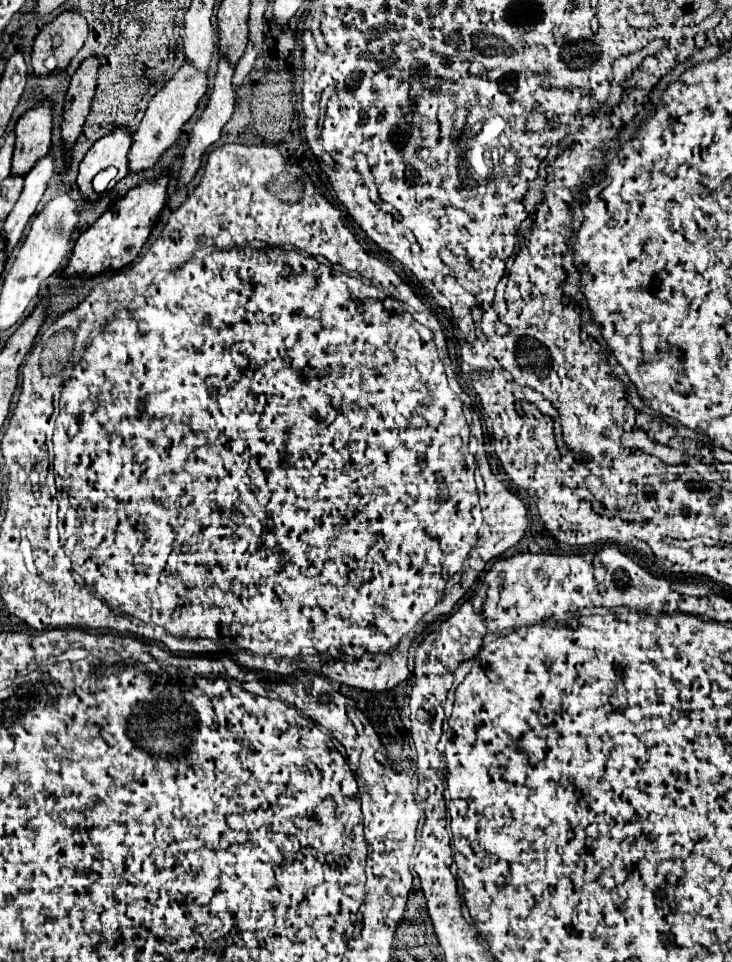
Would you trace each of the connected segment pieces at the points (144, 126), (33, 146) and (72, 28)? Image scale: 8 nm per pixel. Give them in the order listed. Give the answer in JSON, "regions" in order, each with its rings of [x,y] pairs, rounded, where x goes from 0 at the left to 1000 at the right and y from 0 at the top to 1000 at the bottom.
{"regions":[[[[251,67],[230,85],[227,89],[202,106],[202,114],[183,137],[180,154],[175,158],[175,177],[178,179],[197,179],[205,177],[219,162],[243,146],[243,139],[249,131],[257,127],[257,123],[268,116],[268,110],[273,102],[281,98],[284,81],[279,75],[270,75],[265,69]]],[[[68,104],[55,106],[49,112],[38,114],[19,133],[22,150],[16,164],[16,181],[36,183],[55,162],[68,156],[71,143],[71,108]]],[[[85,12],[71,25],[63,25],[49,37],[44,50],[44,71],[49,79],[60,79],[60,62],[74,58],[79,71],[90,73],[96,62],[115,48],[120,37],[117,21],[107,12]]]]}

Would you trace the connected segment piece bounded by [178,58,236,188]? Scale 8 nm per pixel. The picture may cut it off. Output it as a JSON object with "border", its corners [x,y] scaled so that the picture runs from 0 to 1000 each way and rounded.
{"border":[[[303,60],[301,67],[298,67],[298,75],[295,75],[295,81],[292,81],[292,89],[290,89],[290,98],[284,102],[284,108],[281,108],[279,116],[273,119],[270,127],[265,129],[265,133],[260,137],[260,146],[257,146],[257,152],[251,156],[251,166],[249,166],[249,175],[246,175],[246,183],[243,183],[243,195],[257,193],[262,189],[262,185],[268,183],[268,179],[270,179],[270,175],[276,170],[276,162],[279,162],[281,154],[290,152],[292,148],[298,148],[306,129],[314,125],[314,121],[320,116],[322,96],[317,94],[317,77],[320,77],[320,71],[311,67],[309,60]]]}

